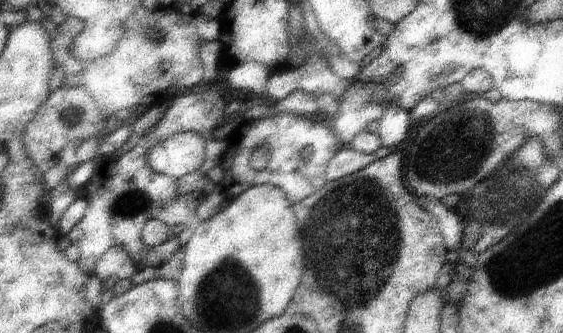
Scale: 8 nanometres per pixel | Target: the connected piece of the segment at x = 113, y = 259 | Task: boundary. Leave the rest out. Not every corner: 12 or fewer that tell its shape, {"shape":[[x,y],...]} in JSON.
{"shape":[[112,246],[96,260],[100,282],[126,280],[138,266],[124,246]]}

